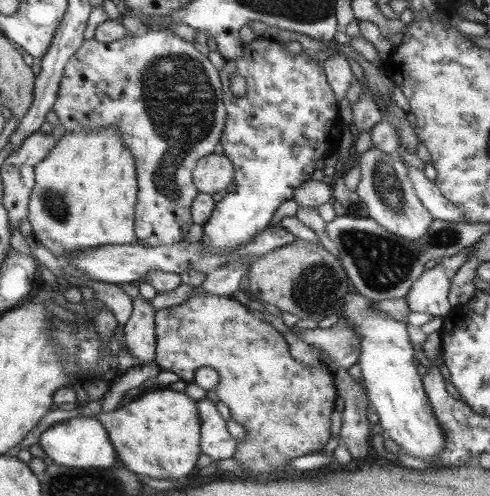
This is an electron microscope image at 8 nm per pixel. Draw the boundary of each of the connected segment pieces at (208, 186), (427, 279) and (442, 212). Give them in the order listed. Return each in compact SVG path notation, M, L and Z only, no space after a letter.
M207 154L194 170L194 182L199 193L216 194L226 192L234 180L232 161L223 154Z
M474 245L467 246L454 256L439 260L432 269L425 269L406 294L410 310L445 317L452 307L449 301L452 279L469 259L473 250Z
M406 163L408 177L412 182L414 191L420 202L430 212L432 218L436 220L444 220L448 222L466 223L465 212L461 211L457 206L454 206L442 193L435 182L426 180L426 176L422 174L422 170L414 167L409 167Z

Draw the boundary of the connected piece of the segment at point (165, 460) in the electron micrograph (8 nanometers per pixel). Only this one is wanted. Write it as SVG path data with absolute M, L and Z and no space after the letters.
M155 387L114 412L100 412L112 442L126 466L140 476L156 480L180 480L194 470L200 456L200 414L198 403L185 392Z

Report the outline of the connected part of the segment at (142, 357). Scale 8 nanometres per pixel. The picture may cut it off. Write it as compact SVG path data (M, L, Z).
M133 299L132 318L124 328L127 332L128 348L142 365L155 364L156 342L155 308L146 299Z

